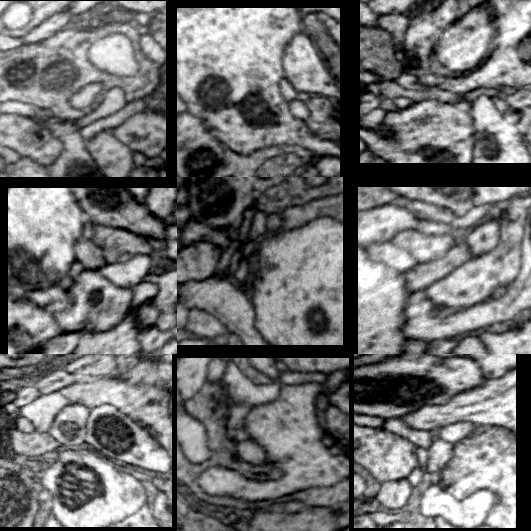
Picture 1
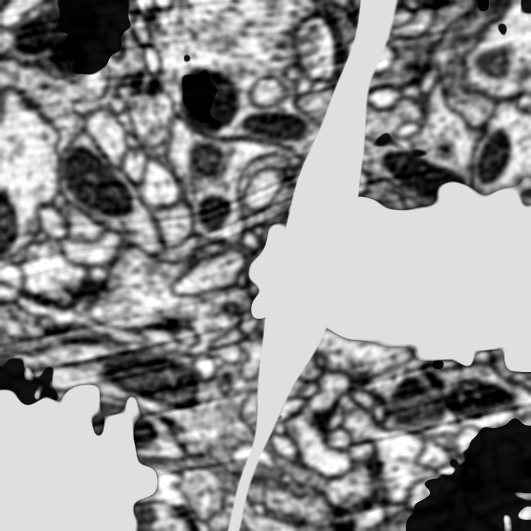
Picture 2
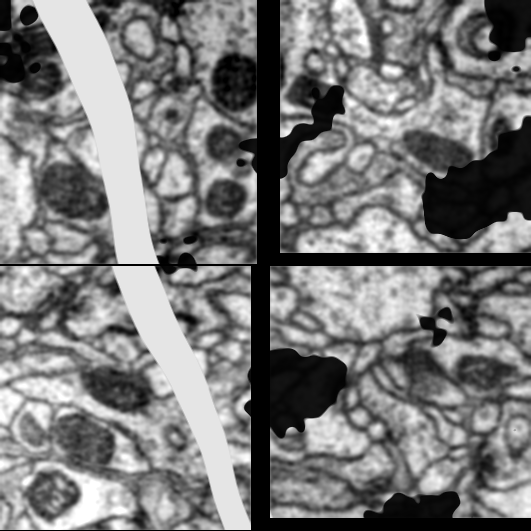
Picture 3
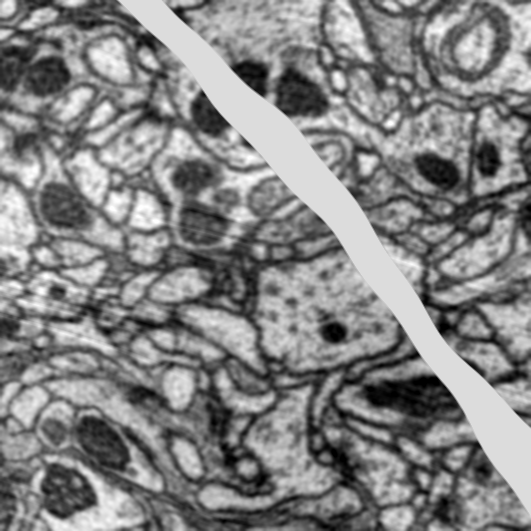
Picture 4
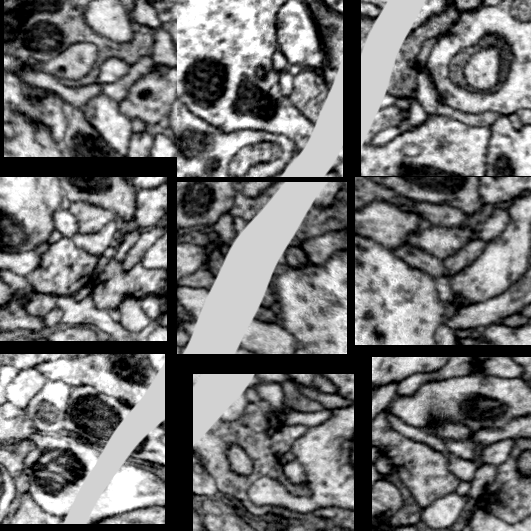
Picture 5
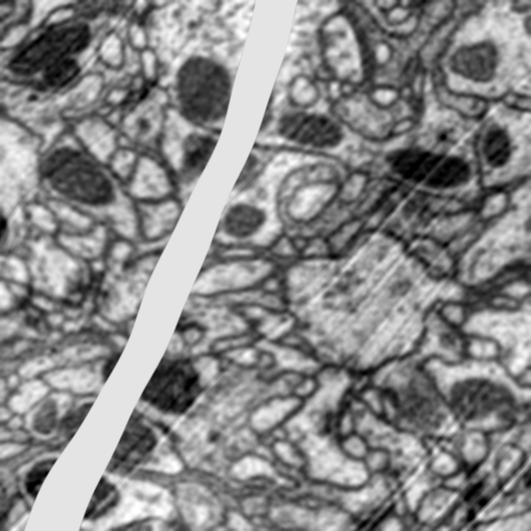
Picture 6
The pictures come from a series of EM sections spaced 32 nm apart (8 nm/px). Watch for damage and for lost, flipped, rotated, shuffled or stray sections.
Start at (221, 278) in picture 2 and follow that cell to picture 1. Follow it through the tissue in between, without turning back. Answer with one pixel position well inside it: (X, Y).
(200, 260)

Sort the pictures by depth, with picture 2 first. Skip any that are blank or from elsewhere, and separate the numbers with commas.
2, 6, 3, 5, 4, 1

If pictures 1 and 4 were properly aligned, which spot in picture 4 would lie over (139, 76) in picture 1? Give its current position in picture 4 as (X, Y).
(131, 89)

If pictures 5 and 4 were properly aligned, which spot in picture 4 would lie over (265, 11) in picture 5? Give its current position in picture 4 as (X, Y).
(309, 3)

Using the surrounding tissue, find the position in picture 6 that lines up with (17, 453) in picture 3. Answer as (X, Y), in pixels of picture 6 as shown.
(23, 442)

